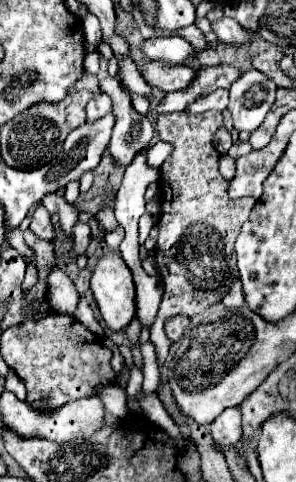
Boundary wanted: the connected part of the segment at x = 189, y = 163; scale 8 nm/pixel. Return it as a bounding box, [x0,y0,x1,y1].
[151,112,257,364]

